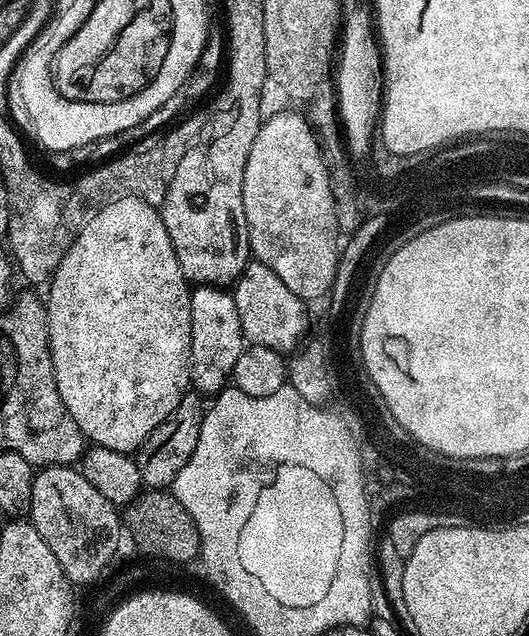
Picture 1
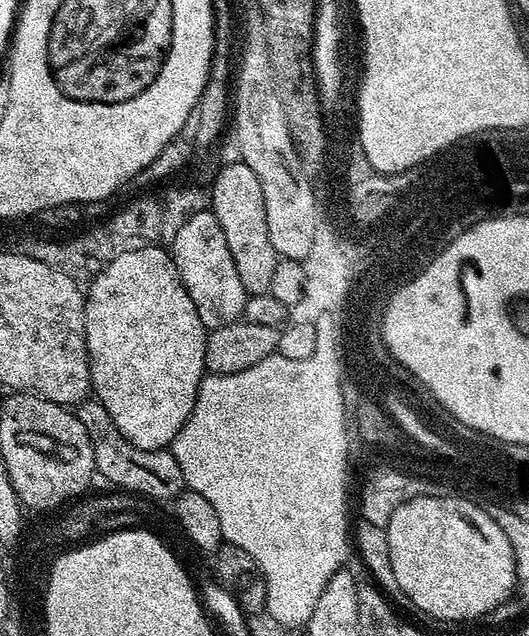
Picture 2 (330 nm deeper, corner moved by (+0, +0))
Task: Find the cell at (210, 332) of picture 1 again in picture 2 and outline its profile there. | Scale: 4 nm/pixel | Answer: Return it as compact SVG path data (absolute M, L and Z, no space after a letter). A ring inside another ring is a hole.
M207 210L188 218L170 239L170 246L171 258L205 329L226 326L241 319L249 295L244 291L242 278L238 278L238 270L234 270L234 258L230 254L230 246L226 246L226 234L222 234L216 215Z

